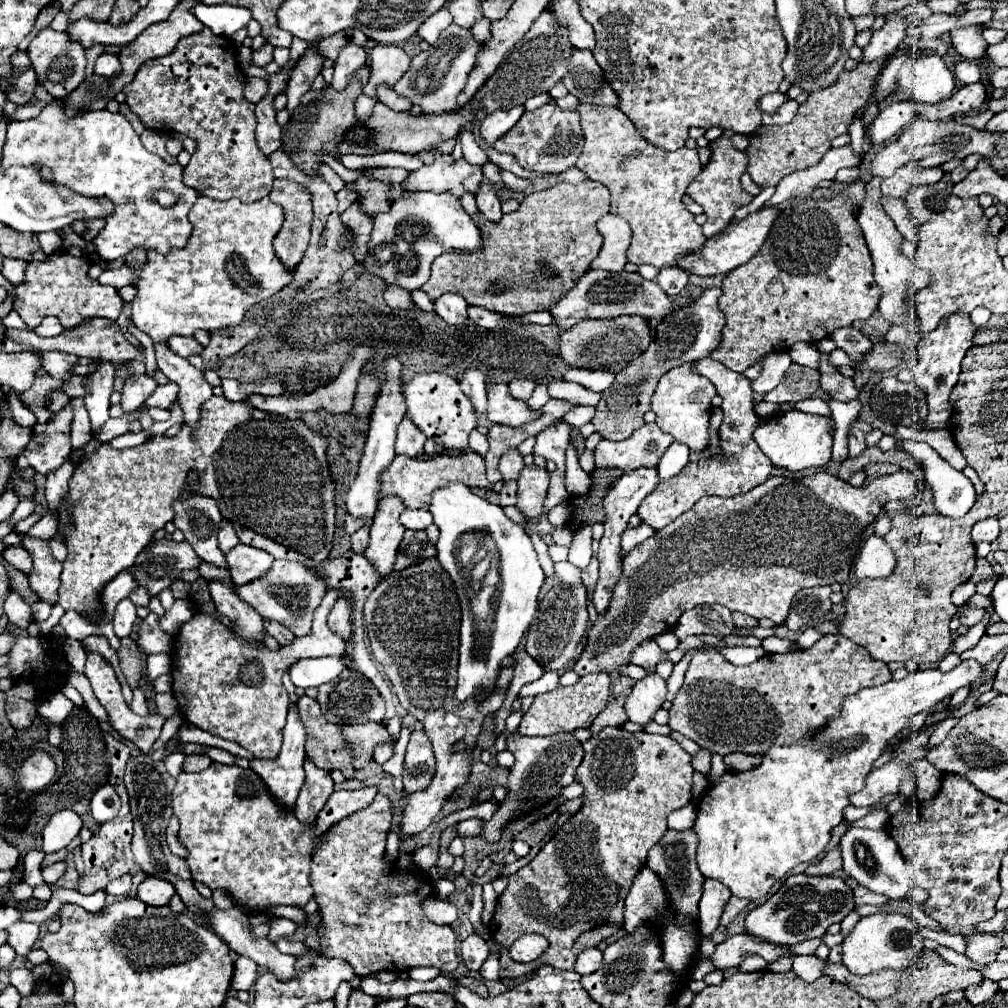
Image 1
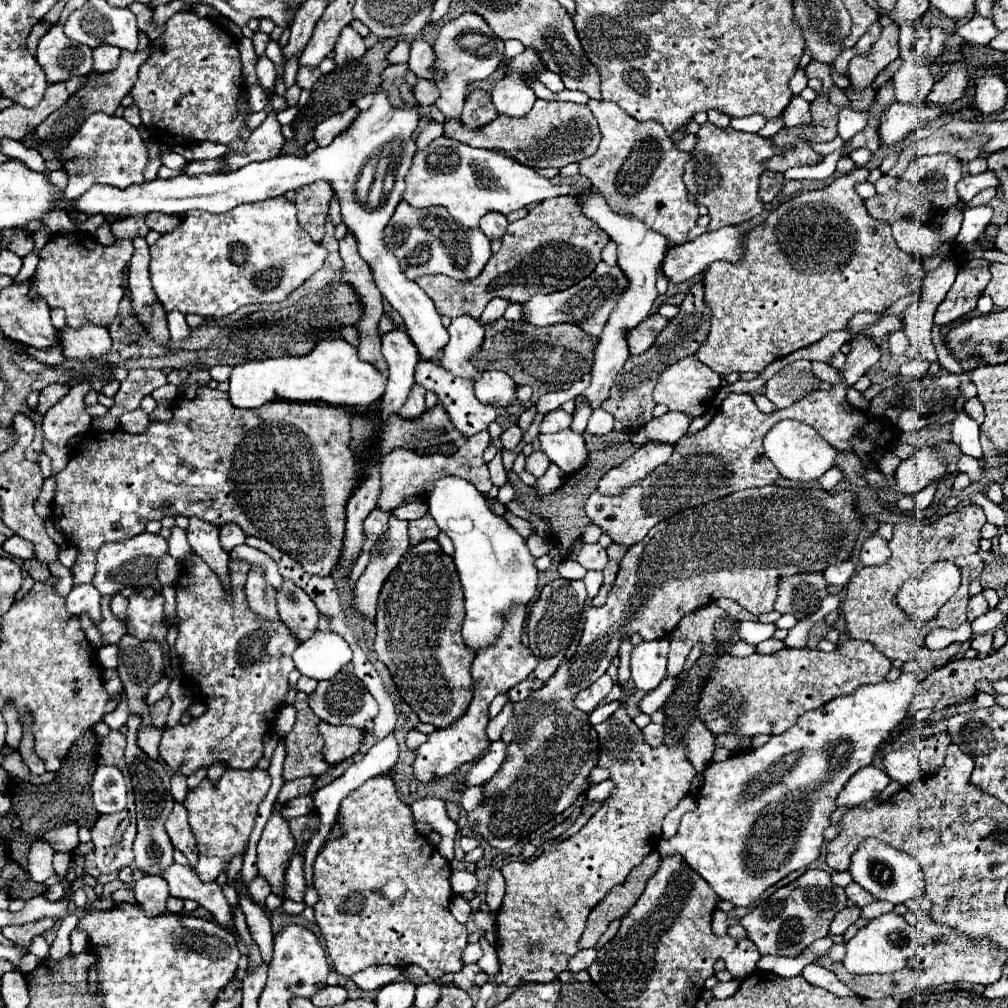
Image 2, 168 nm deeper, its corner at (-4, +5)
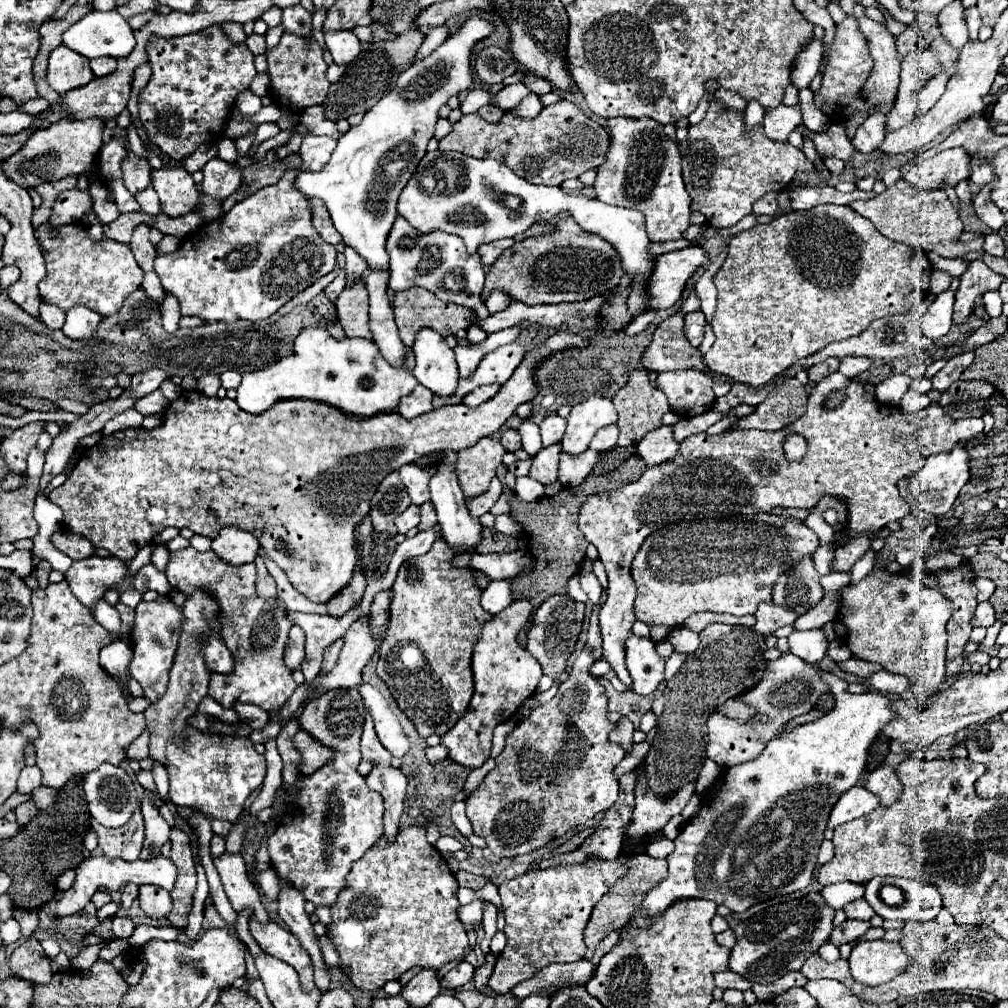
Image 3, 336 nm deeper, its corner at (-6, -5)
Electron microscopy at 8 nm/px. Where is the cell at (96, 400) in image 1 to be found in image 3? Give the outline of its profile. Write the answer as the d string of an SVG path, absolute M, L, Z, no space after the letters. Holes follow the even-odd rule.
M76 305L66 313L66 323L64 323L62 331L66 337L70 337L74 341L92 343L96 339L96 327L100 321L102 321L102 317L96 311Z

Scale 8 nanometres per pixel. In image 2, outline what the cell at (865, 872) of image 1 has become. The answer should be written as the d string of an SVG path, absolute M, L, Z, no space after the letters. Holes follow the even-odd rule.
M876 839L864 841L856 851L856 855L852 855L850 873L858 885L862 885L868 893L872 893L880 901L898 905L898 903L906 903L908 899L926 895L926 879L920 865L906 853L896 853L896 849Z

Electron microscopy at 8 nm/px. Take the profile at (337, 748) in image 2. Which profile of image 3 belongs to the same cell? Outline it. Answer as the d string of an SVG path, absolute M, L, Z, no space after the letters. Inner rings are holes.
M298 731L294 737L294 743L302 753L302 765L300 765L302 775L312 775L318 767L330 763L330 759L334 757L334 751L330 751L330 747L326 747L324 743L318 743L318 739L314 739L312 735L306 735L306 731Z

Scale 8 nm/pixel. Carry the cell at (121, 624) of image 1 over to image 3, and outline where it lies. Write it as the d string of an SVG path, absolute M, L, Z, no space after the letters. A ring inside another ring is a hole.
M100 599L100 601L92 607L92 611L94 611L94 619L110 633L110 637L112 637L112 639L118 639L118 637L120 637L120 625L122 625L118 611L116 611L114 607L106 605L104 599Z

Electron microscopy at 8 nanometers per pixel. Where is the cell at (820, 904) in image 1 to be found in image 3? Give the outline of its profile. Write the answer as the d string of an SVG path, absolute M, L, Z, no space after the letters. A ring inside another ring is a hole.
M808 893L800 899L792 899L788 903L774 905L748 921L738 923L734 929L738 943L732 949L730 957L730 971L744 975L752 983L770 985L778 981L788 971L800 971L806 957L818 951L824 945L834 929L832 919L836 909L832 909L822 893Z

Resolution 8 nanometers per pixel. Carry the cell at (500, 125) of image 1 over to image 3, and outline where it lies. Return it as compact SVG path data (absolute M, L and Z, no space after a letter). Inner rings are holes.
M532 93L532 95L524 97L516 107L508 109L506 113L514 115L514 117L520 117L520 119L534 119L540 113L540 109L542 109L542 103L540 103L538 95Z

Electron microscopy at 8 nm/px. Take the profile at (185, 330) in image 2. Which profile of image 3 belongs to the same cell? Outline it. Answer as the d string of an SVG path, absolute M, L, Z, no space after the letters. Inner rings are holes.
M166 295L164 303L162 303L162 327L168 333L174 333L178 329L178 321L180 321L180 307L178 301L172 295Z

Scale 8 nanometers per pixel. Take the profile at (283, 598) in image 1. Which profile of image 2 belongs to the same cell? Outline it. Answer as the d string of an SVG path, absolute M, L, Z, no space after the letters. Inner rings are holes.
M284 581L282 589L276 591L278 599L278 615L282 623L296 635L298 641L308 639L318 629L318 609L314 601L302 591L292 585L292 581Z

